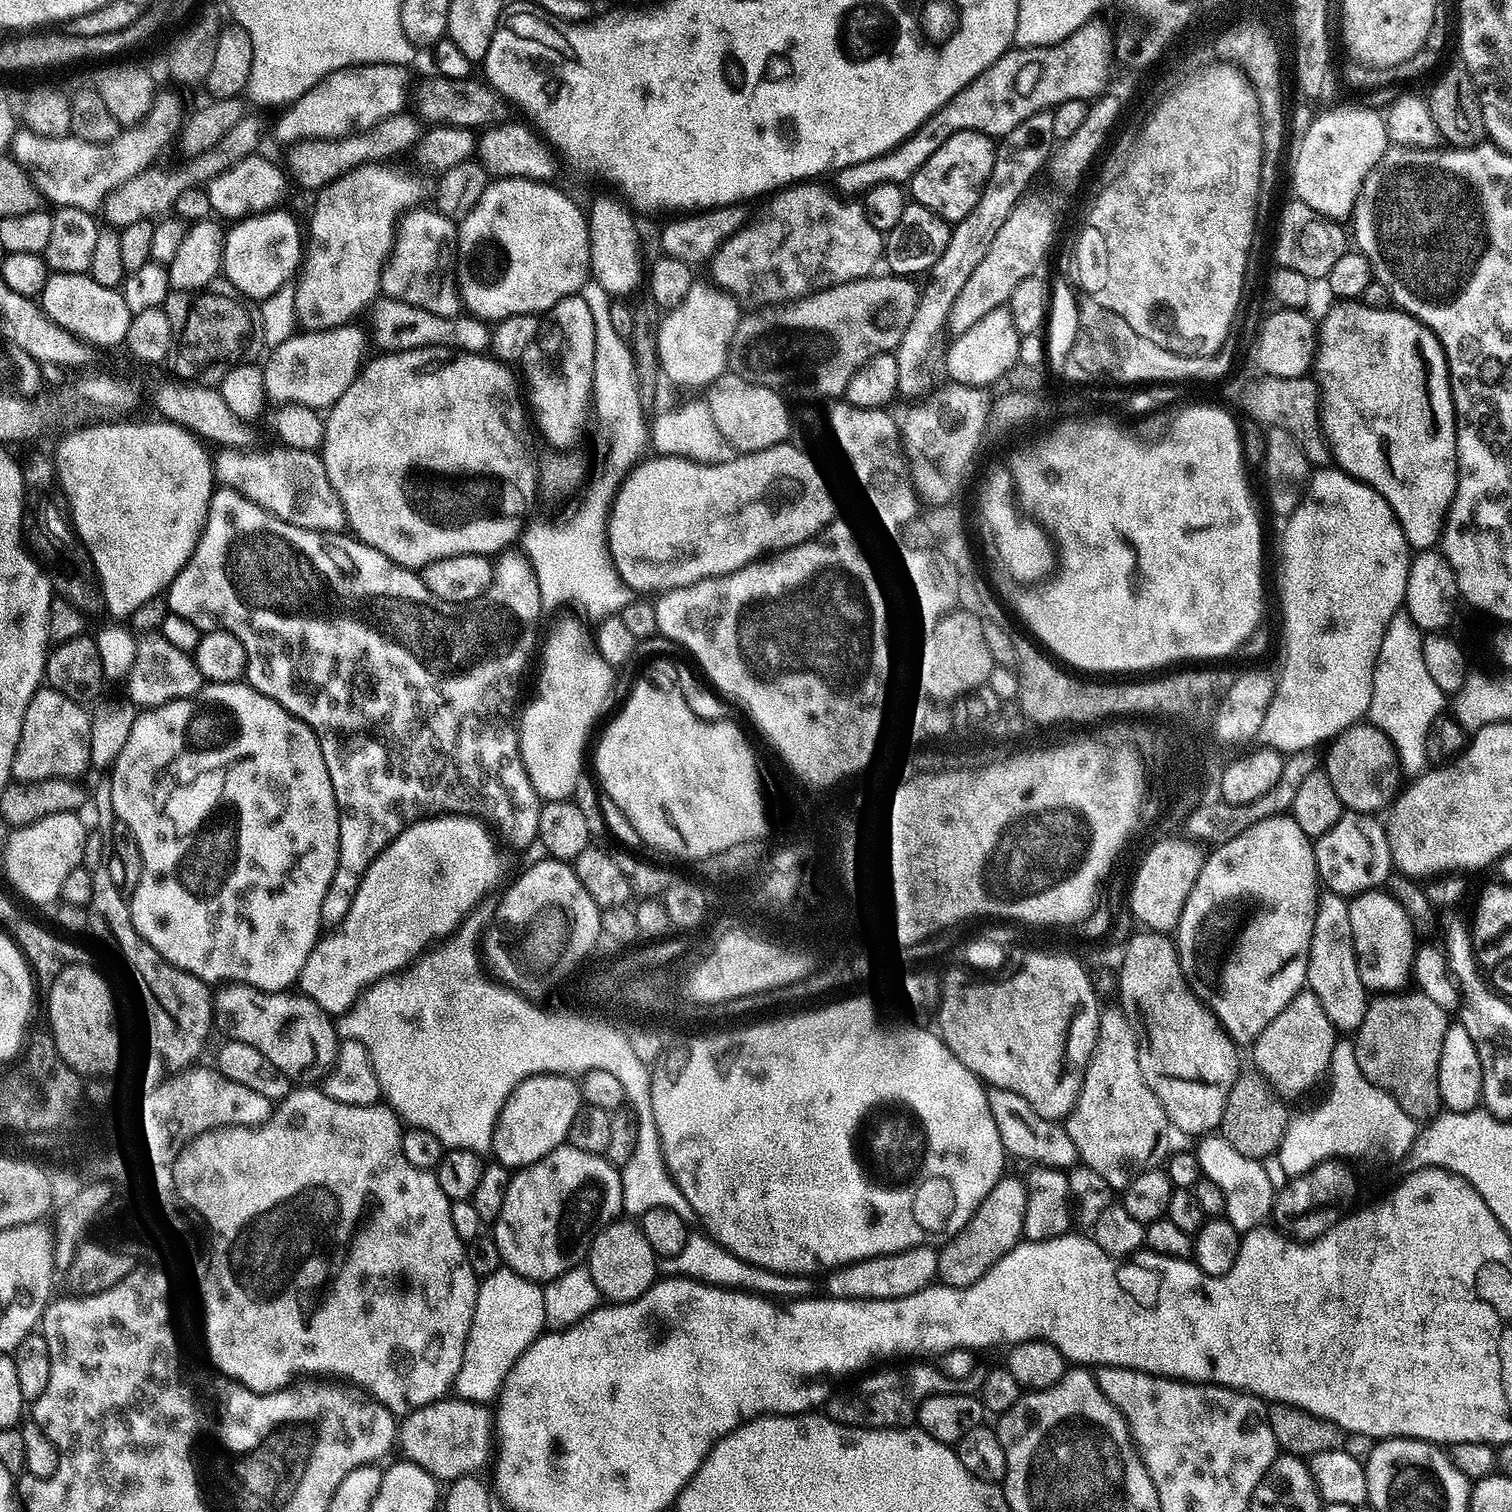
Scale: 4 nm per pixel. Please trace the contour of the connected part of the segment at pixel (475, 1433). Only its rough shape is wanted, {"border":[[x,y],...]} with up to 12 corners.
{"border":[[454,1396],[398,1428],[403,1457],[440,1482],[481,1471],[492,1414]]}

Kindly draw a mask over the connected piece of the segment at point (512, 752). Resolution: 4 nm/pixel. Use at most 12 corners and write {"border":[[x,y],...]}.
{"border":[[220,486],[171,615],[340,808],[324,920],[421,818],[537,843],[538,636]]}

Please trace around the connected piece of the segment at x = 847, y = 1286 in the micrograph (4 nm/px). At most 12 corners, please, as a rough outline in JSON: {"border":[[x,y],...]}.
{"border":[[932,1246],[827,1273],[838,1300],[906,1298],[937,1279]]}

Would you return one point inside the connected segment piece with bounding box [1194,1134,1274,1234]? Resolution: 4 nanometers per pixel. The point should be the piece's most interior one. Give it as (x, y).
(1249, 1197)

